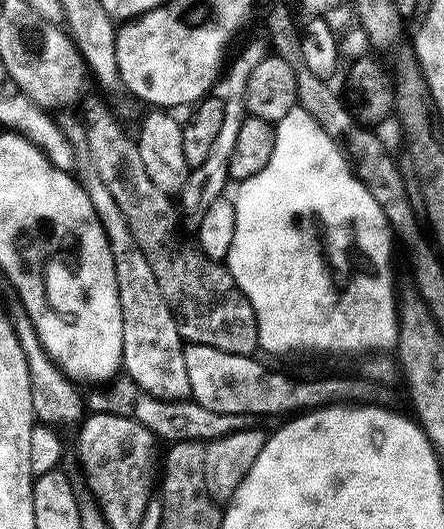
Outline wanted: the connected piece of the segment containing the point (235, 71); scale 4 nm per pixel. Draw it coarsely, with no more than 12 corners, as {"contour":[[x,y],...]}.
{"contour":[[248,42],[213,84],[225,120],[189,186],[219,196],[228,185],[230,157],[247,118],[246,85],[270,47]]}

